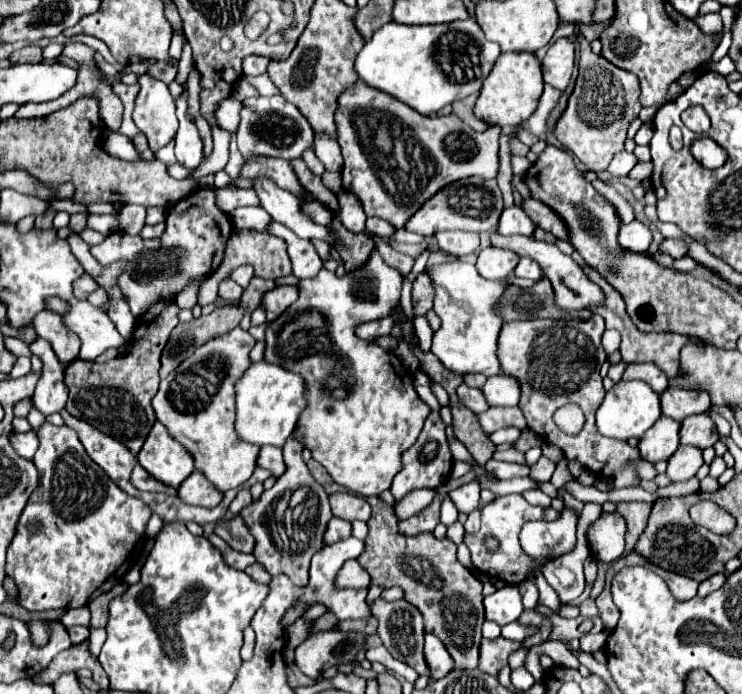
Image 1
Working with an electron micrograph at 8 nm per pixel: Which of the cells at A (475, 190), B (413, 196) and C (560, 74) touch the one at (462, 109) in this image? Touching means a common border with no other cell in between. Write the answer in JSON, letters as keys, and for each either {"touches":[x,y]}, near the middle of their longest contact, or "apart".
{"A":"apart","B":{"touches":[469,124]},"C":"apart"}

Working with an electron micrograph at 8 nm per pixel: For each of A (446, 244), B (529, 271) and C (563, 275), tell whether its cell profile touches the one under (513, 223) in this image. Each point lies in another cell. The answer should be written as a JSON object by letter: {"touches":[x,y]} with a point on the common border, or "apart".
{"A":"apart","B":"apart","C":{"touches":[513,234]}}

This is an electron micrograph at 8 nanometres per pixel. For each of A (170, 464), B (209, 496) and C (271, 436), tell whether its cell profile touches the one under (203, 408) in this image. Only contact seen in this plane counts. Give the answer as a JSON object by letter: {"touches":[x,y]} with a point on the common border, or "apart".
{"A":{"touches":[178,441]},"B":{"touches":[209,481]},"C":{"touches":[235,412]}}

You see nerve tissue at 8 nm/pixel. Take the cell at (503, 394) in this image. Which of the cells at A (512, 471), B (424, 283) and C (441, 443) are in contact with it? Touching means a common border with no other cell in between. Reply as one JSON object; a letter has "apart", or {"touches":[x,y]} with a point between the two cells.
{"A":"apart","B":"apart","C":"apart"}

